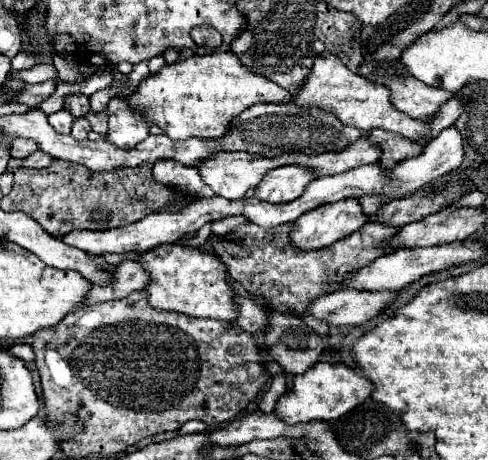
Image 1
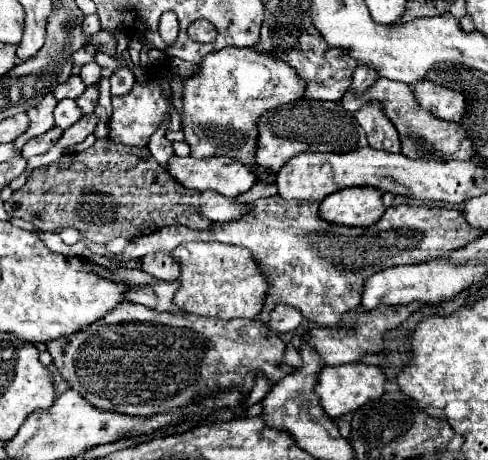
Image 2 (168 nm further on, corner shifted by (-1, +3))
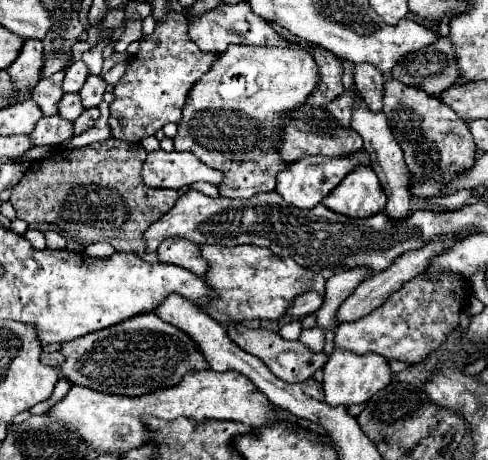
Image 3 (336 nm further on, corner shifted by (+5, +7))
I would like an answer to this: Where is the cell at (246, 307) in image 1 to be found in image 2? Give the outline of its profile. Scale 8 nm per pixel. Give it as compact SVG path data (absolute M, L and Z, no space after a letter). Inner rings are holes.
M278 304L270 314L270 328L276 332L292 332L302 324L302 316L298 308L290 308L288 304Z

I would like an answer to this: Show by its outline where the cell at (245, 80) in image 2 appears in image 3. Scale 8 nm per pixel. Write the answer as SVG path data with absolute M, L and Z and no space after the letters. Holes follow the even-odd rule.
M230 46L226 48L226 52L222 52L216 62L212 64L212 68L202 76L202 80L198 80L192 90L188 92L188 98L186 98L186 104L182 108L182 120L178 122L178 134L174 138L174 148L178 152L192 152L194 156L198 156L204 164L216 168L216 170L222 170L226 174L226 180L218 186L220 188L220 196L226 196L226 198L252 198L254 194L258 192L270 192L274 190L276 186L276 174L286 168L286 162L280 160L280 156L276 154L278 150L278 140L282 136L282 124L284 124L284 112L290 112L298 106L302 106L308 98L308 94L314 90L314 86L318 84L318 66L316 62L312 60L312 56L302 50L302 48L262 48L262 46Z

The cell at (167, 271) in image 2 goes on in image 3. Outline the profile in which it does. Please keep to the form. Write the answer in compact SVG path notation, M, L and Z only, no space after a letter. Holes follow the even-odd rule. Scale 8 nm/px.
M182 238L164 240L158 246L156 256L158 256L158 262L182 266L198 276L202 276L206 272L206 262L202 260L202 256L198 256L198 244L194 244L190 240L182 240Z

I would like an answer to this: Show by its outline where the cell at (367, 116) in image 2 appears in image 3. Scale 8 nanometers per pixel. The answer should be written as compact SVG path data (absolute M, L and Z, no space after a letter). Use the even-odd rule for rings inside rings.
M368 64L354 68L354 84L360 94L360 100L368 106L372 112L382 110L382 96L384 96L384 74L376 68L370 68Z

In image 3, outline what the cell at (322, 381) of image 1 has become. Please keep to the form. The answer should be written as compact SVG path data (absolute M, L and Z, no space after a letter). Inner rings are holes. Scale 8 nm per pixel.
M336 348L324 366L322 390L324 390L324 398L330 406L342 404L348 408L352 404L364 404L378 390L386 388L386 384L390 384L390 380L392 380L392 372L390 372L388 360L384 356L376 356L376 354L358 356L354 352L346 352L346 350Z

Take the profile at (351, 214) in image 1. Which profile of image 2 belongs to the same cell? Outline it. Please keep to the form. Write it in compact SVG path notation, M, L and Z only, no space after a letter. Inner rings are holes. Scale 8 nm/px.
M344 188L320 202L320 216L346 226L372 226L384 214L378 188Z

